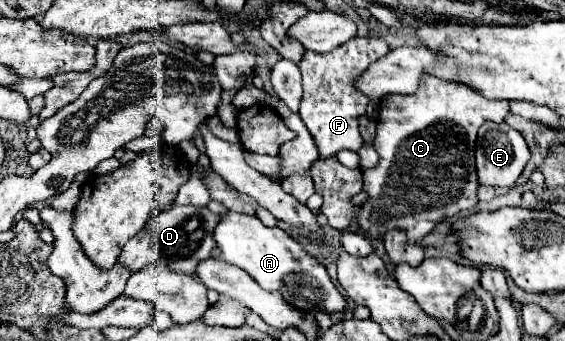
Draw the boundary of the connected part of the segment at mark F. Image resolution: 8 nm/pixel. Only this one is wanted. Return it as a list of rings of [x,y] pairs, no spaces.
[[[355,37],[345,45],[337,47],[329,53],[313,53],[305,51],[303,61],[299,63],[303,75],[303,99],[299,117],[307,125],[317,149],[319,159],[331,159],[341,149],[357,151],[363,145],[359,135],[359,117],[365,115],[367,97],[353,87],[353,79],[359,77],[373,61],[383,57],[389,51],[389,45],[379,39],[361,39]]]

